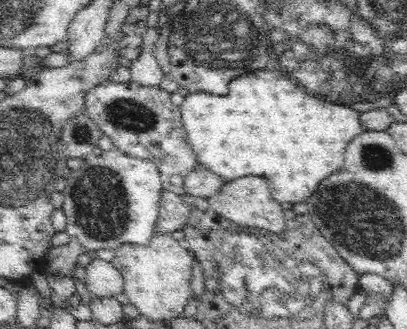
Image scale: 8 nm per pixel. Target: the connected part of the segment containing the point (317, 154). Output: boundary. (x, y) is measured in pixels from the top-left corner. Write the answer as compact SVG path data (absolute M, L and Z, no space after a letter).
M259 70L251 72L249 76L235 77L228 83L227 95L215 96L207 92L195 92L184 97L185 101L178 108L187 136L187 145L198 165L225 182L247 174L267 178L273 184L273 188L269 188L271 197L279 204L299 204L303 202L303 194L309 198L309 194L315 192L321 180L325 180L329 174L337 172L343 166L345 144L366 131L359 121L359 113L355 110L307 96L301 88L271 70Z

